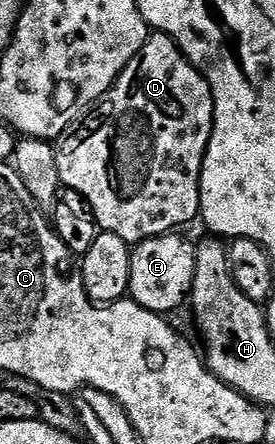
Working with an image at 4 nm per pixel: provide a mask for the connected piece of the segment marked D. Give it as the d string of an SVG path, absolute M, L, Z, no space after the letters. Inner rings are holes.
M148 33L143 39L142 48L136 50L134 56L129 60L129 64L115 77L115 83L109 87L107 93L94 103L86 113L75 117L65 128L65 132L61 132L59 137L54 139L53 145L57 156L59 181L66 189L76 190L85 199L93 212L95 223L98 224L100 231L121 236L121 240L125 240L129 244L138 244L147 238L156 238L161 234L178 231L183 228L179 226L187 226L194 218L196 221L200 217L201 192L199 191L199 181L201 180L205 152L211 139L214 123L215 105L211 95L211 86L203 79L203 73L180 52L179 45L168 34Z

